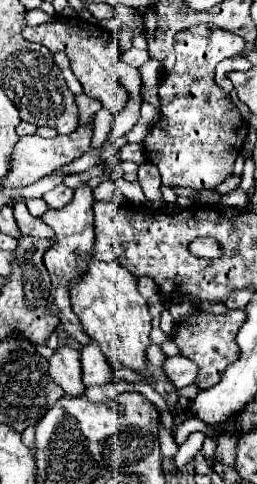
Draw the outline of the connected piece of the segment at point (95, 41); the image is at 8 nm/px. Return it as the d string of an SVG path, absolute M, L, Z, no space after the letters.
M57 17L55 21L49 21L49 23L43 23L37 27L25 27L21 35L25 35L27 41L47 47L51 53L65 51L67 57L71 59L73 73L77 75L77 79L83 85L83 93L93 99L99 99L103 103L103 107L109 109L113 115L123 113L123 109L129 101L129 91L111 73L113 61L121 57L119 39L115 33L111 33L99 25L93 25L85 19L79 19L79 17L73 17L69 21L65 21L63 17Z

